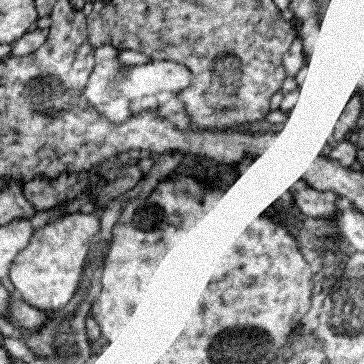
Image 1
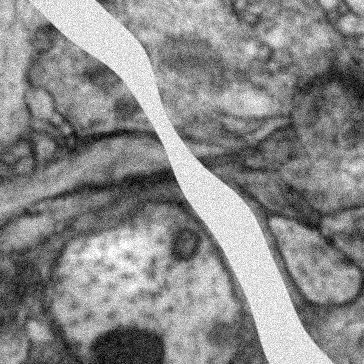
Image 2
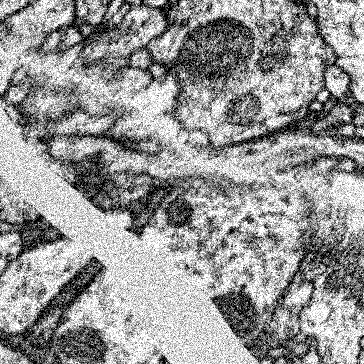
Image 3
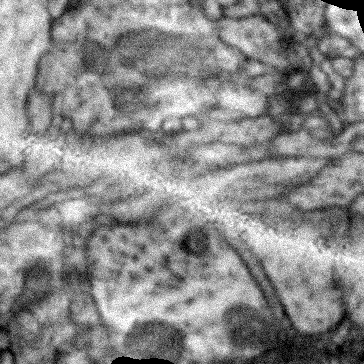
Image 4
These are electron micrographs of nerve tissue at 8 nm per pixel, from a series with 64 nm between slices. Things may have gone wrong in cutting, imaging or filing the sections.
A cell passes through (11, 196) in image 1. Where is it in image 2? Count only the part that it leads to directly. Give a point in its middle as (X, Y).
(345, 224)

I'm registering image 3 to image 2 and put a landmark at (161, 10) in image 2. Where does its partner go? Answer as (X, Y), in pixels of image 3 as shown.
(252, 3)

